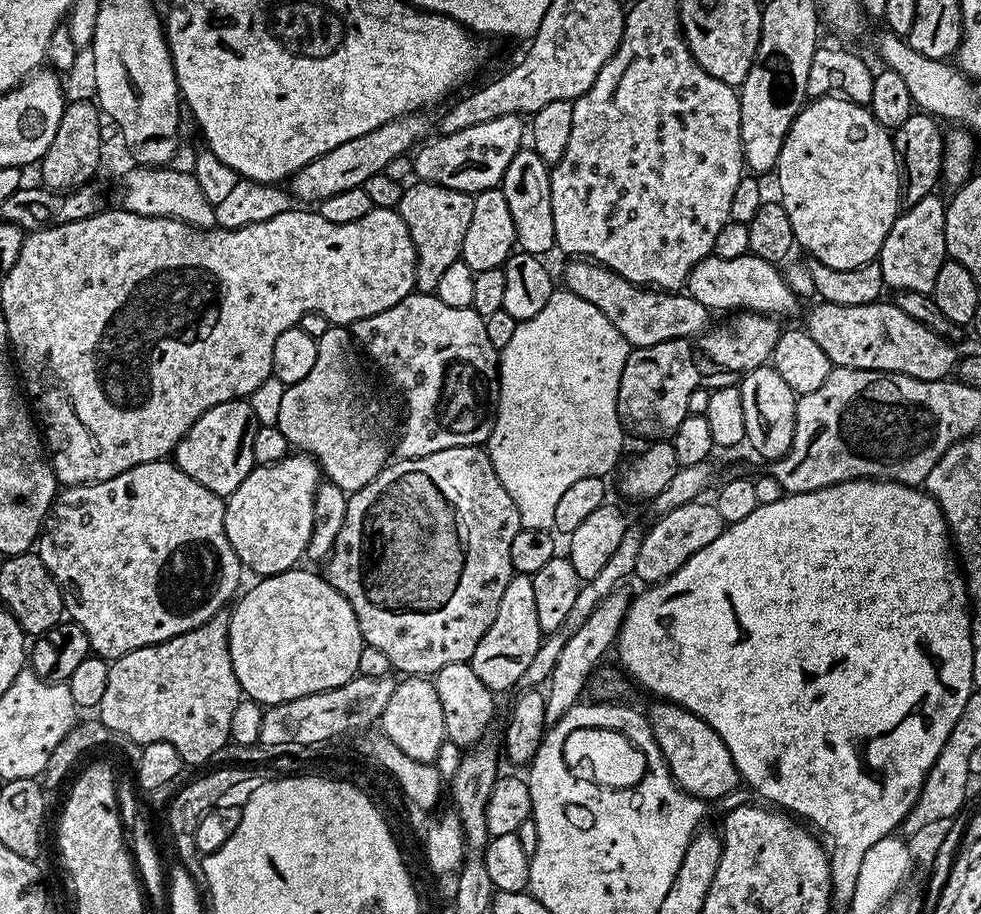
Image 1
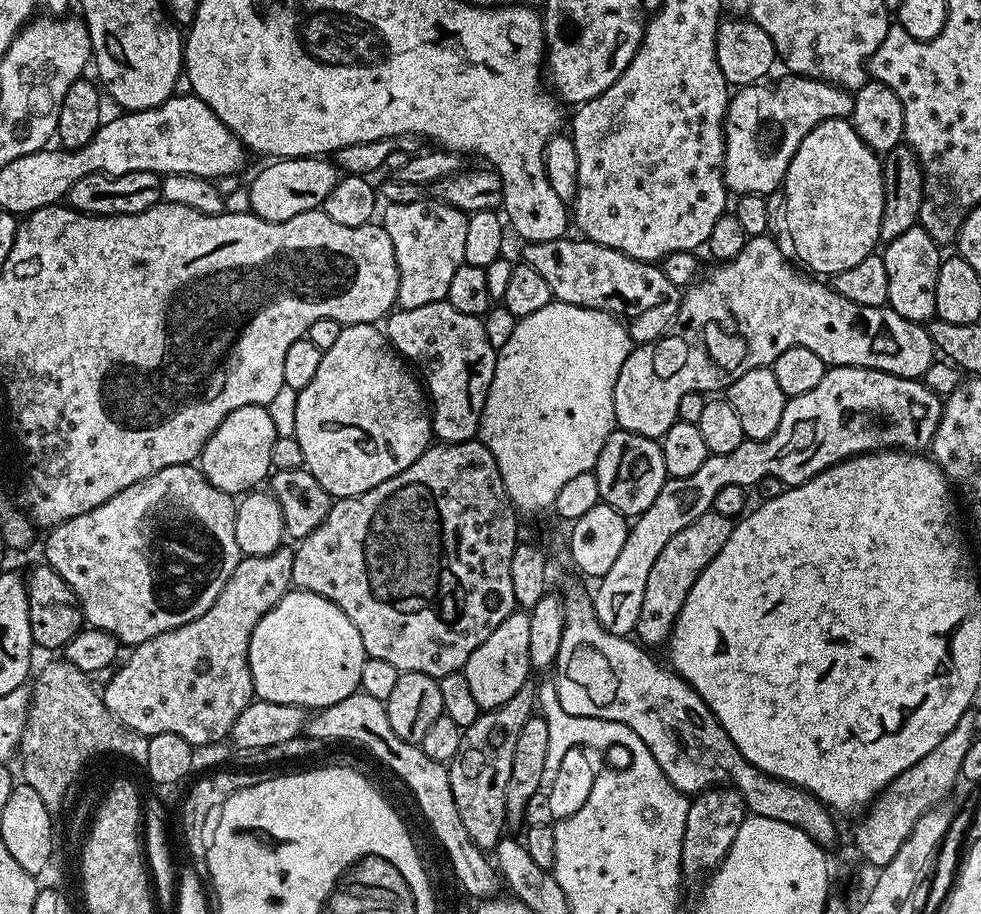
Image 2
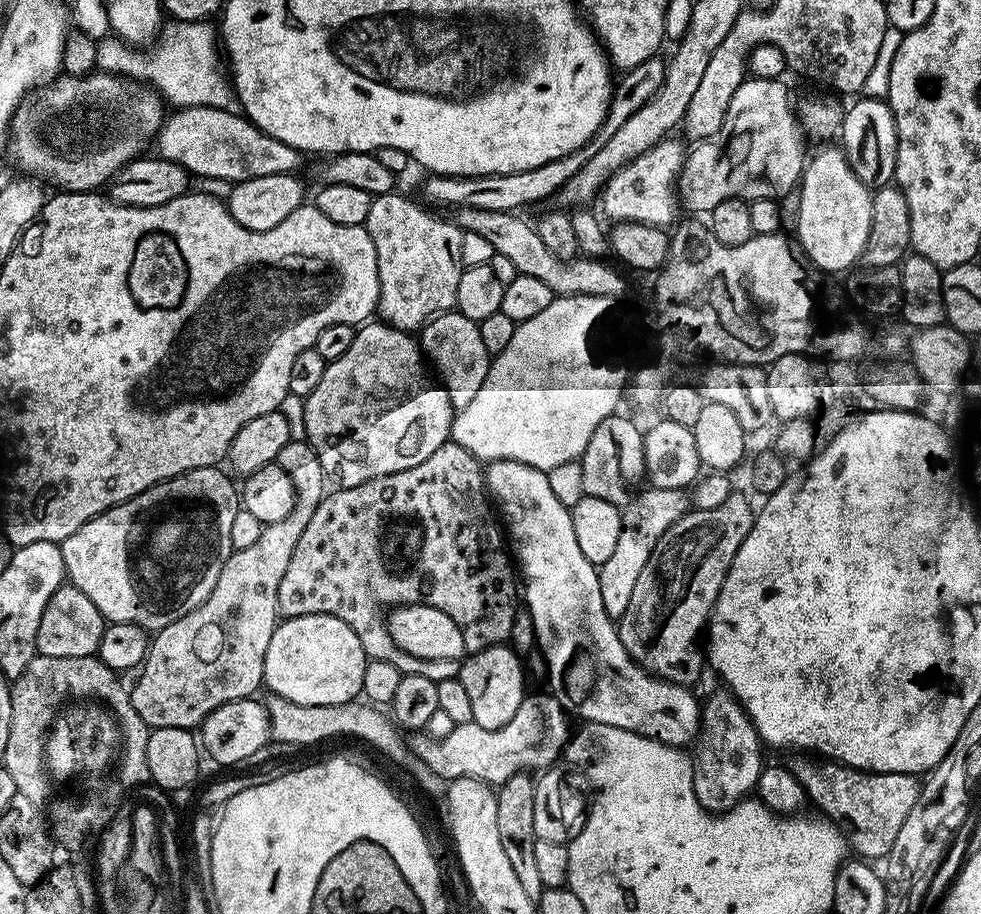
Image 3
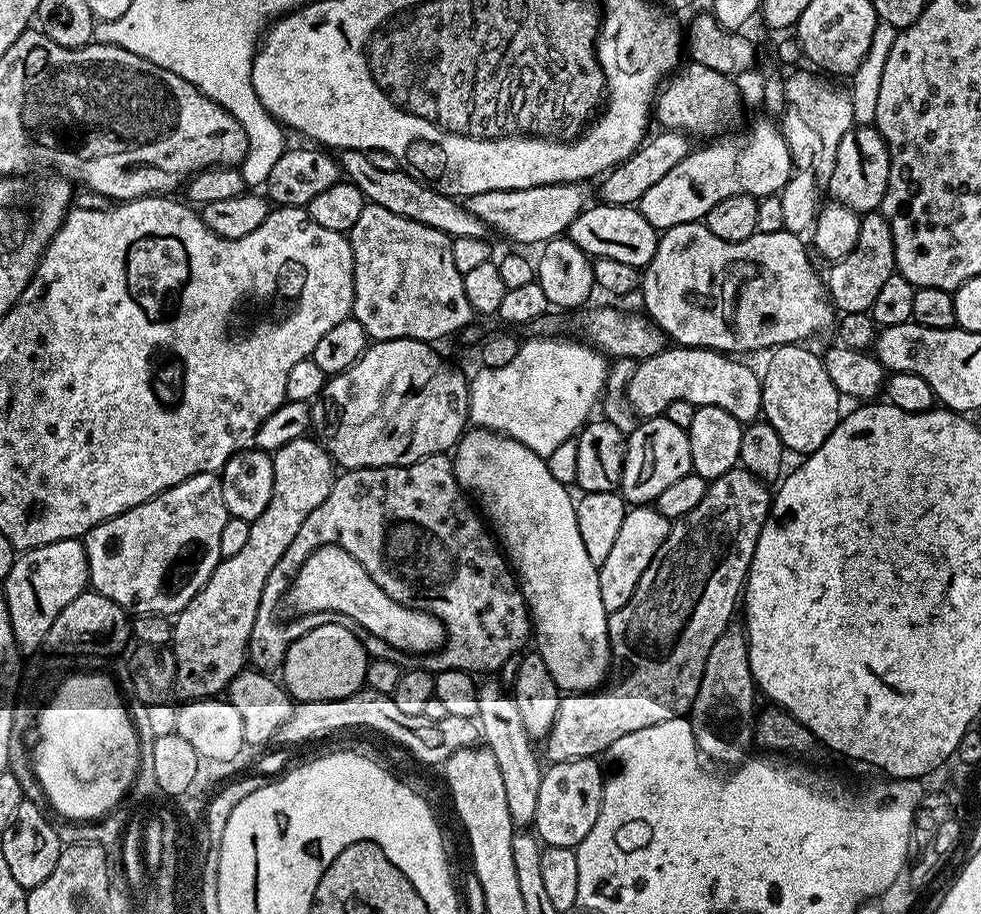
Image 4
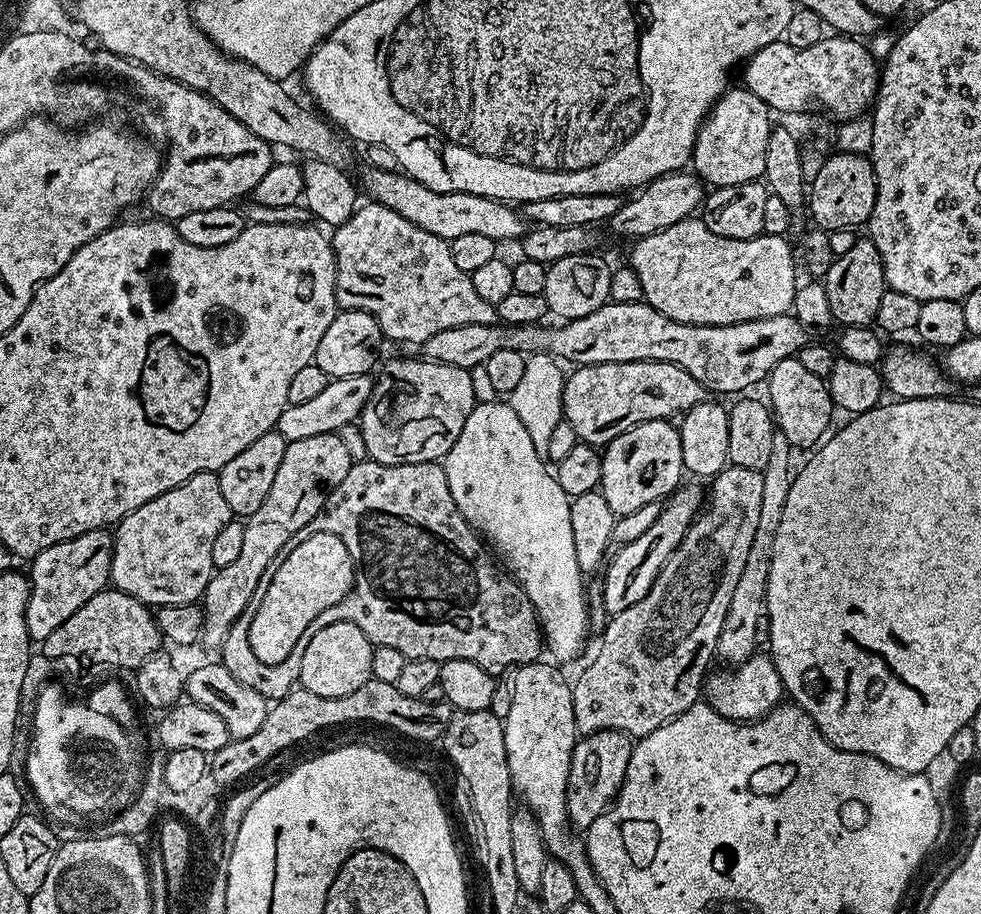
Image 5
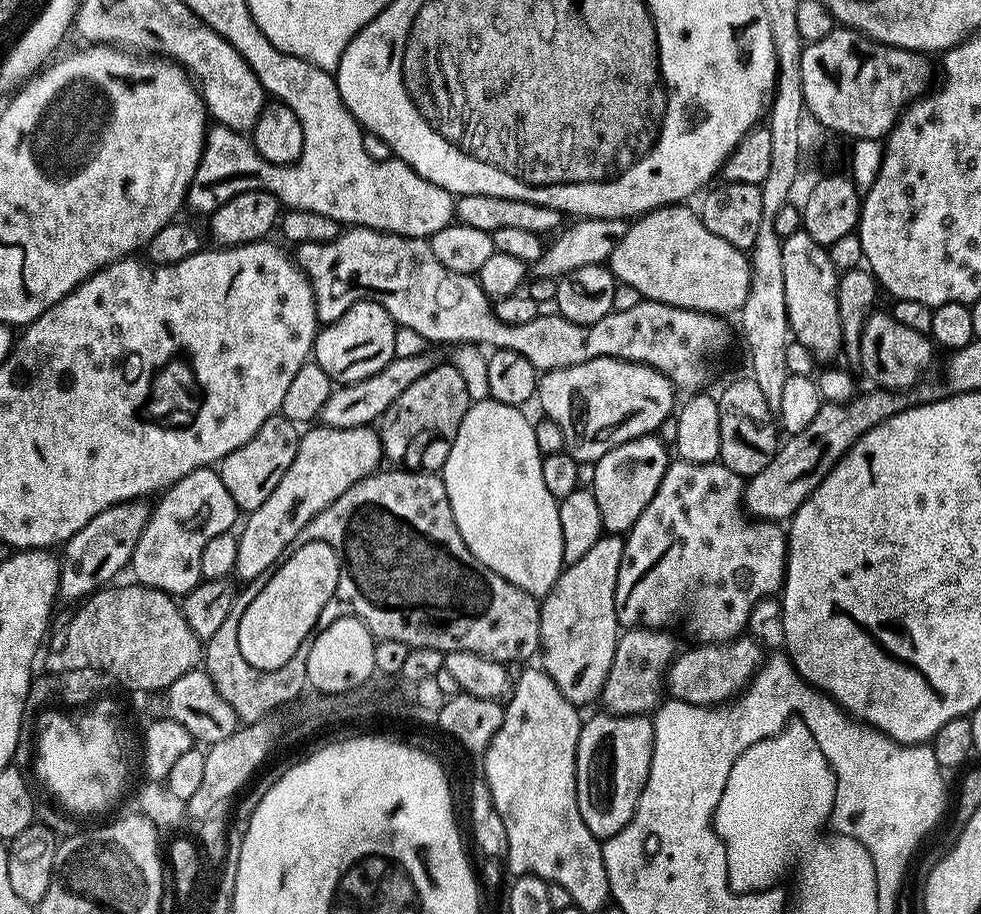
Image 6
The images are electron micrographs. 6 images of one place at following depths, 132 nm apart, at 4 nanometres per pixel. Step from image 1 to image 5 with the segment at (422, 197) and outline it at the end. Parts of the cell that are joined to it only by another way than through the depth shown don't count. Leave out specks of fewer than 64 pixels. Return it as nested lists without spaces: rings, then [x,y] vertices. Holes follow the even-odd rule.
[[[364,202],[357,207],[356,213],[346,222],[338,225],[330,236],[332,251],[336,253],[336,303],[341,309],[349,312],[365,312],[370,314],[378,322],[381,333],[385,337],[388,336],[392,340],[405,340],[408,344],[423,345],[426,338],[430,338],[430,334],[438,334],[441,330],[453,329],[456,326],[479,325],[497,323],[496,305],[490,302],[482,302],[482,298],[478,298],[477,292],[472,285],[472,277],[469,273],[458,270],[458,266],[452,257],[452,250],[447,240],[439,240],[434,234],[430,234],[426,230],[422,230],[418,226],[414,226],[414,222],[406,222],[406,218],[402,218],[402,214],[394,214],[394,210],[390,210],[386,206],[375,202]]]

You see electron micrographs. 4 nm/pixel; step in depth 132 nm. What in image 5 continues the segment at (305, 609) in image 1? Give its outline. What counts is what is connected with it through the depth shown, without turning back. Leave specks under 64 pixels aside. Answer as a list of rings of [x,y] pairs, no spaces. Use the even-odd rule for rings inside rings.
[[[352,620],[322,626],[322,630],[310,638],[306,654],[302,654],[299,687],[322,698],[342,698],[346,694],[354,694],[358,686],[372,679],[370,658],[373,647],[372,641]]]

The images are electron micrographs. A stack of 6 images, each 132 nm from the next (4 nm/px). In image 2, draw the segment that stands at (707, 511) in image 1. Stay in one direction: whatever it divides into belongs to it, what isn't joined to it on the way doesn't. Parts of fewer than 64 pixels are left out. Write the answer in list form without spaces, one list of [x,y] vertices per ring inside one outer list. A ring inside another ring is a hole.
[[[710,511],[702,514],[702,518],[698,518],[698,522],[690,522],[690,526],[686,526],[686,530],[678,530],[678,534],[674,534],[674,538],[670,538],[670,542],[666,542],[666,546],[662,546],[662,554],[658,554],[658,558],[654,558],[650,578],[646,578],[646,598],[642,602],[642,614],[638,614],[636,623],[635,635],[641,645],[663,645],[672,635],[672,627],[676,625],[676,619],[686,602],[686,596],[690,594],[690,590],[698,576],[702,574],[702,570],[716,557],[718,550],[722,550],[722,546],[726,546],[726,538],[730,538],[733,527],[733,517]]]

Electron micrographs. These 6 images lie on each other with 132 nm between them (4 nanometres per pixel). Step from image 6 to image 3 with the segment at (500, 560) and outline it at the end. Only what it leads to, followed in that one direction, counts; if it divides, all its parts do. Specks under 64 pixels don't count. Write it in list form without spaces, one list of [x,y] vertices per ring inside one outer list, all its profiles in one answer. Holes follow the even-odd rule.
[[[494,460],[485,467],[485,487],[502,517],[511,551],[522,573],[522,600],[528,603],[525,604],[526,611],[533,618],[535,643],[539,651],[544,653],[546,681],[552,687],[551,695],[555,703],[562,705],[564,711],[573,717],[581,716],[588,724],[618,726],[671,748],[691,745],[700,734],[701,701],[692,697],[691,687],[662,680],[647,672],[637,660],[630,658],[628,648],[622,646],[620,641],[617,625],[602,606],[597,565],[592,564],[586,554],[582,554],[578,537],[574,534],[572,513],[562,506],[562,502],[558,502],[547,473],[513,460]]]

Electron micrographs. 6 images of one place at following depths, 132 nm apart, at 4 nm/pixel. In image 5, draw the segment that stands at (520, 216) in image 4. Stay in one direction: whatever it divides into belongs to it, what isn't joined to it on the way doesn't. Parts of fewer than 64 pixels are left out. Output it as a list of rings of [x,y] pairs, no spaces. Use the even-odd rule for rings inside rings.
[[[377,168],[365,171],[364,188],[368,191],[369,201],[402,214],[406,222],[414,222],[422,230],[434,234],[439,240],[451,242],[461,234],[486,234],[486,238],[497,242],[503,240],[519,241],[526,231],[526,224],[511,203],[492,200],[488,196],[479,196],[469,192],[439,192],[430,190],[422,182],[412,179],[403,171],[383,172]]]

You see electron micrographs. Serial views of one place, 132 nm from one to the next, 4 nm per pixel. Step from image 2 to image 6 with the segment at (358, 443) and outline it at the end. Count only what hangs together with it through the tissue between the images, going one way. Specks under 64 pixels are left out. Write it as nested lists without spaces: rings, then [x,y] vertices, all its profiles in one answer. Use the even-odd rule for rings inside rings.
[[[451,362],[437,363],[418,382],[406,386],[378,421],[382,456],[389,465],[410,472],[439,473],[454,445],[455,435],[470,401],[466,382]]]

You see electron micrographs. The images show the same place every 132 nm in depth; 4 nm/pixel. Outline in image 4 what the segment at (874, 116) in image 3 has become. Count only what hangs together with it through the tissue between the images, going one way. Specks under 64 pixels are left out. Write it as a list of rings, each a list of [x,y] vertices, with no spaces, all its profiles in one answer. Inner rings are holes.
[[[856,124],[838,146],[838,162],[834,162],[834,174],[830,174],[826,188],[835,203],[846,206],[854,213],[863,214],[879,209],[889,178],[890,154],[882,134],[874,126]]]

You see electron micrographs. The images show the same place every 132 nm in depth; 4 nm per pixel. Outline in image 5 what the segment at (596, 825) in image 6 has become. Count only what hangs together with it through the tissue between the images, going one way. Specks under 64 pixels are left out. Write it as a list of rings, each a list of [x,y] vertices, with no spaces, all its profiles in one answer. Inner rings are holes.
[[[595,732],[577,739],[568,775],[568,819],[577,829],[587,830],[612,806],[626,778],[633,747],[633,741],[625,732]]]

